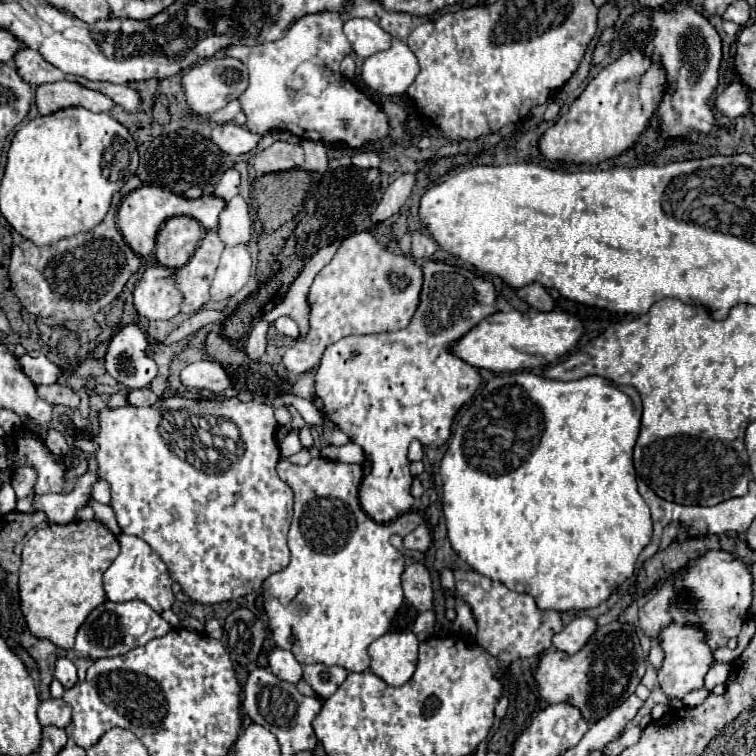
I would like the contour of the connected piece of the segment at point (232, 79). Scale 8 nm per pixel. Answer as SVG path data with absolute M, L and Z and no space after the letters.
M210 58L210 60L204 60L204 62L192 66L182 76L182 86L186 90L186 102L188 102L188 106L196 114L208 116L208 114L214 114L216 110L224 108L228 102L240 98L240 94L248 86L248 70L236 58Z

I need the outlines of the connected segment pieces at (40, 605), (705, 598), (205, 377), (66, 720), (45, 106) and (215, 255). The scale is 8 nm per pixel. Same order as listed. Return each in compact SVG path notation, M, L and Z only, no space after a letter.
M78 520L72 524L50 524L46 528L36 530L36 534L24 544L22 550L22 566L20 566L20 608L26 618L30 632L36 638L48 638L58 648L72 650L76 630L82 626L84 618L102 602L106 602L106 594L102 588L102 574L120 554L118 538L98 520Z
M724 550L706 552L692 566L688 566L678 580L664 582L652 598L640 608L640 628L648 638L660 642L660 630L670 622L694 626L704 630L706 642L712 650L724 648L730 638L736 638L746 622L752 602L752 574L746 564L738 562Z
M200 360L200 362L188 364L180 372L180 380L186 388L200 388L200 390L204 388L214 394L222 394L226 388L232 386L228 372L216 360Z
M50 698L40 704L38 720L42 726L66 728L72 720L72 708L62 698Z
M54 82L38 86L36 106L44 116L54 114L56 110L64 110L64 106L84 106L92 112L112 112L114 102L108 96L88 90L76 82Z
M208 230L200 240L194 256L178 270L178 288L184 294L182 312L198 312L210 302L208 288L216 274L220 254L224 250L224 242L214 230Z

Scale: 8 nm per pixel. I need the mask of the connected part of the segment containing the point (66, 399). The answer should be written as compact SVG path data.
M58 382L48 384L48 386L38 386L38 396L50 404L62 404L68 408L78 408L78 404L80 404L78 392L64 384L58 384Z

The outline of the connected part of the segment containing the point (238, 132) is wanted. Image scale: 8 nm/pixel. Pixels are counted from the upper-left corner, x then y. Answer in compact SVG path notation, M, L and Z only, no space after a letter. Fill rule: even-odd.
M226 122L226 124L216 124L212 128L212 140L226 154L238 156L238 154L252 152L258 146L258 142L262 140L262 134L252 134L250 130L236 126L234 122Z

